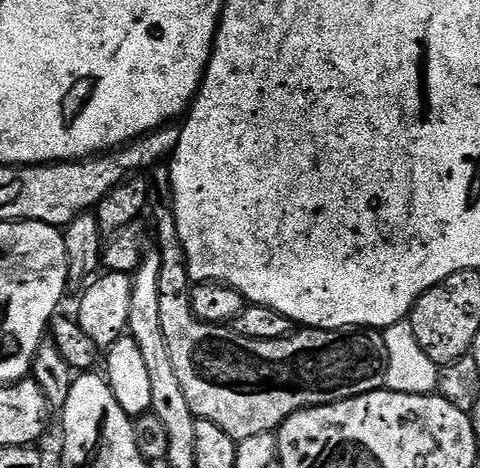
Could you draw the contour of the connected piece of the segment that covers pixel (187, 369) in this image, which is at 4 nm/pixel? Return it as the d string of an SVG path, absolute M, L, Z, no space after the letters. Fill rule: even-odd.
M165 163L158 164L148 176L150 185L149 215L154 215L154 228L158 231L156 251L162 258L160 266L160 327L164 330L164 342L168 342L168 354L188 398L192 414L199 420L216 422L224 434L236 442L256 438L256 434L277 433L279 426L294 412L302 408L315 408L321 404L335 404L360 394L377 392L386 388L388 374L388 350L385 335L376 328L308 328L295 330L292 335L272 342L260 342L252 338L240 338L233 327L206 324L194 317L190 289L192 281L186 272L186 255L180 242L180 234L174 217L174 191L170 170Z

